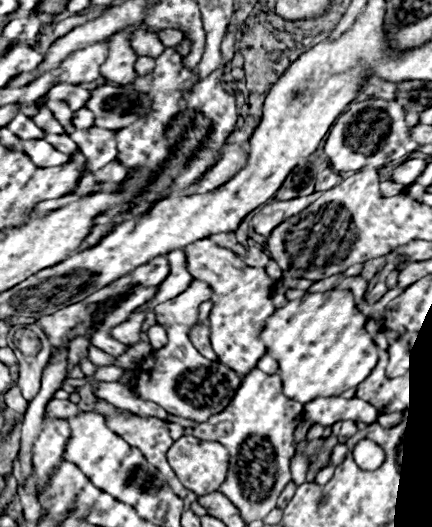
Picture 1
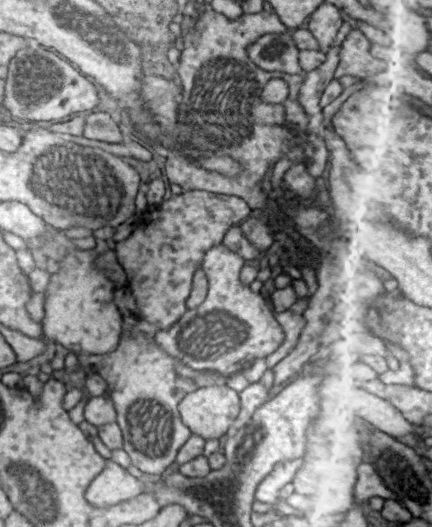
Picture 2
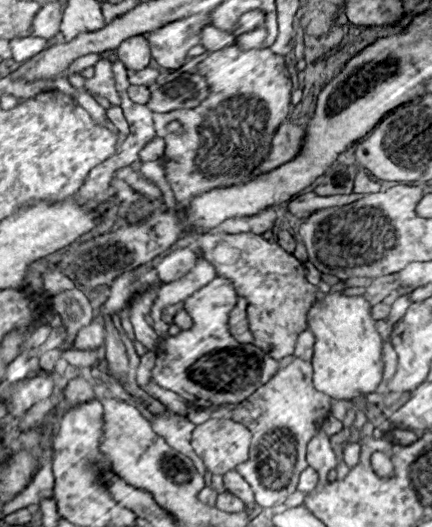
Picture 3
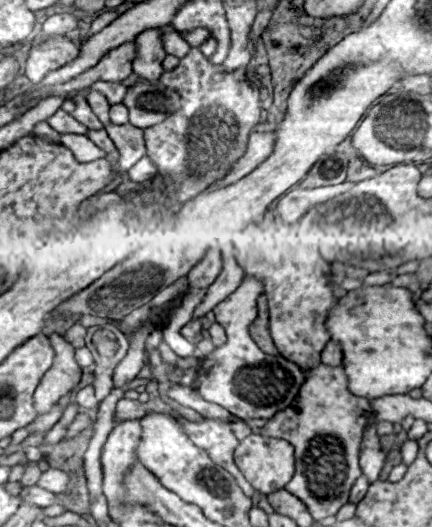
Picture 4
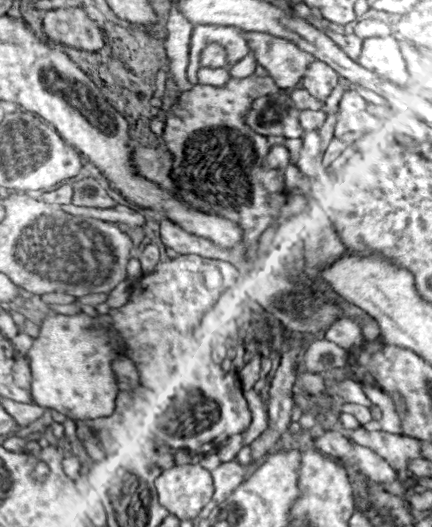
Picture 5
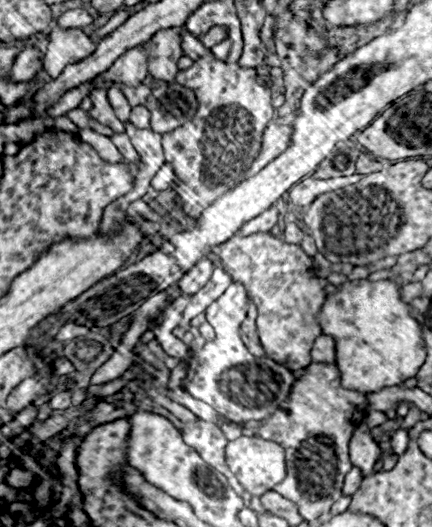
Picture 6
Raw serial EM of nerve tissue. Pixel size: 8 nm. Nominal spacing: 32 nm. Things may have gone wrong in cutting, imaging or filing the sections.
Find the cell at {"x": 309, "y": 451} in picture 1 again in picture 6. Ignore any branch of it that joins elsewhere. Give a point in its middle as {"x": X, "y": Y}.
{"x": 382, "y": 435}

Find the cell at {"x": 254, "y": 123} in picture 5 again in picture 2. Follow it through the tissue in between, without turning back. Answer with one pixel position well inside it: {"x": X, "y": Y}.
{"x": 274, "y": 53}

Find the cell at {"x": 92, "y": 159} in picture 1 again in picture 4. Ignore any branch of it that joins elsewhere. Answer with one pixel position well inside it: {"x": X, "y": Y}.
{"x": 129, "y": 140}

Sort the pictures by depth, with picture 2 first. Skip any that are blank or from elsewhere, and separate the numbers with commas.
2, 5, 3, 6, 4, 1

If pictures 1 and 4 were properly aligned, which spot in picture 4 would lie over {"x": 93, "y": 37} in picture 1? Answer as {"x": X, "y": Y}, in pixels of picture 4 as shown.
{"x": 127, "y": 33}

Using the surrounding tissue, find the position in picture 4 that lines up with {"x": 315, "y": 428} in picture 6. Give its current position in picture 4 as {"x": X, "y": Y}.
{"x": 324, "y": 429}

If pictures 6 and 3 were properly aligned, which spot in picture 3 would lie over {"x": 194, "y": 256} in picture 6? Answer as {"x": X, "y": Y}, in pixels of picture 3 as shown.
{"x": 175, "y": 238}

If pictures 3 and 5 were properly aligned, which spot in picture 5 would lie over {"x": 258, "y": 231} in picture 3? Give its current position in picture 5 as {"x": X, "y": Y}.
{"x": 181, "y": 251}

